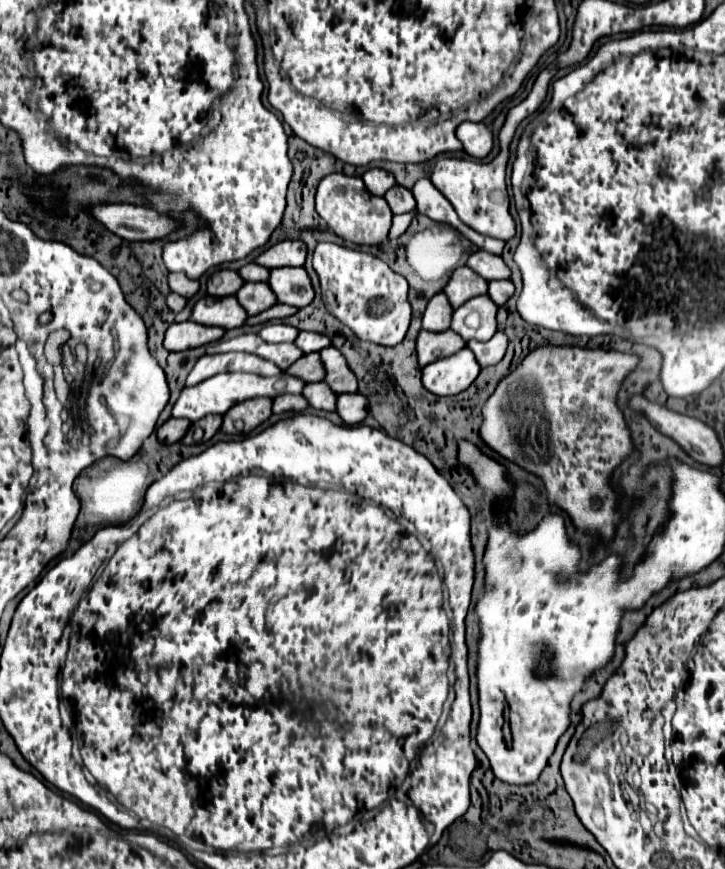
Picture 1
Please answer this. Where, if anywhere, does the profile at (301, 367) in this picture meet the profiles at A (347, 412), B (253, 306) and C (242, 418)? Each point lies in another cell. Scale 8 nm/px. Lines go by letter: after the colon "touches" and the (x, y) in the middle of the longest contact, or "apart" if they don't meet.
A: apart
B: apart
C: apart

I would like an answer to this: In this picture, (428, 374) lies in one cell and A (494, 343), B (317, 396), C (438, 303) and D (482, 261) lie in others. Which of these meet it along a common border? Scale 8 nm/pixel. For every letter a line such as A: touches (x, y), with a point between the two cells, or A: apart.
A: touches (474, 356)
B: apart
C: apart
D: apart

